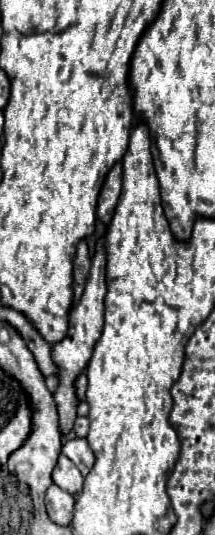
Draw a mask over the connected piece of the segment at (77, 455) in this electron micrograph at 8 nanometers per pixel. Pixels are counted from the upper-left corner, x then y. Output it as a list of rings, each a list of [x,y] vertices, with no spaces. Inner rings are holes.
[[[75,438],[75,440],[69,440],[63,450],[61,450],[69,460],[73,460],[73,464],[81,470],[83,476],[89,474],[89,470],[93,468],[95,464],[95,454],[93,450],[89,448],[89,442],[85,438]]]

